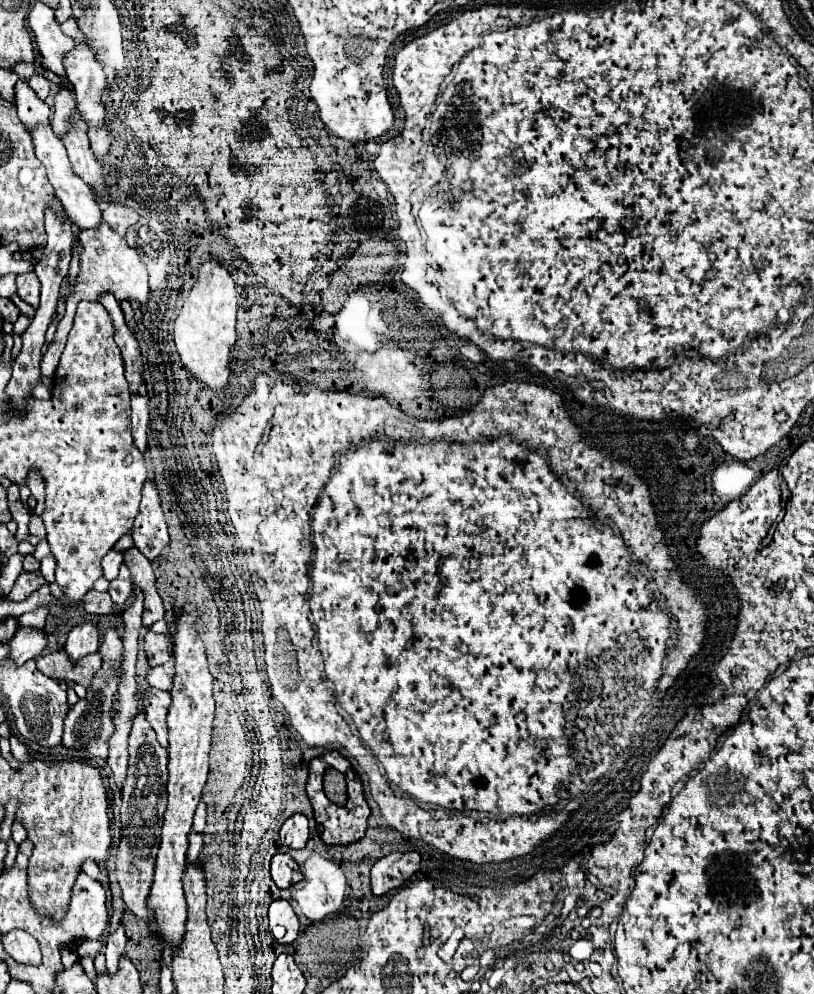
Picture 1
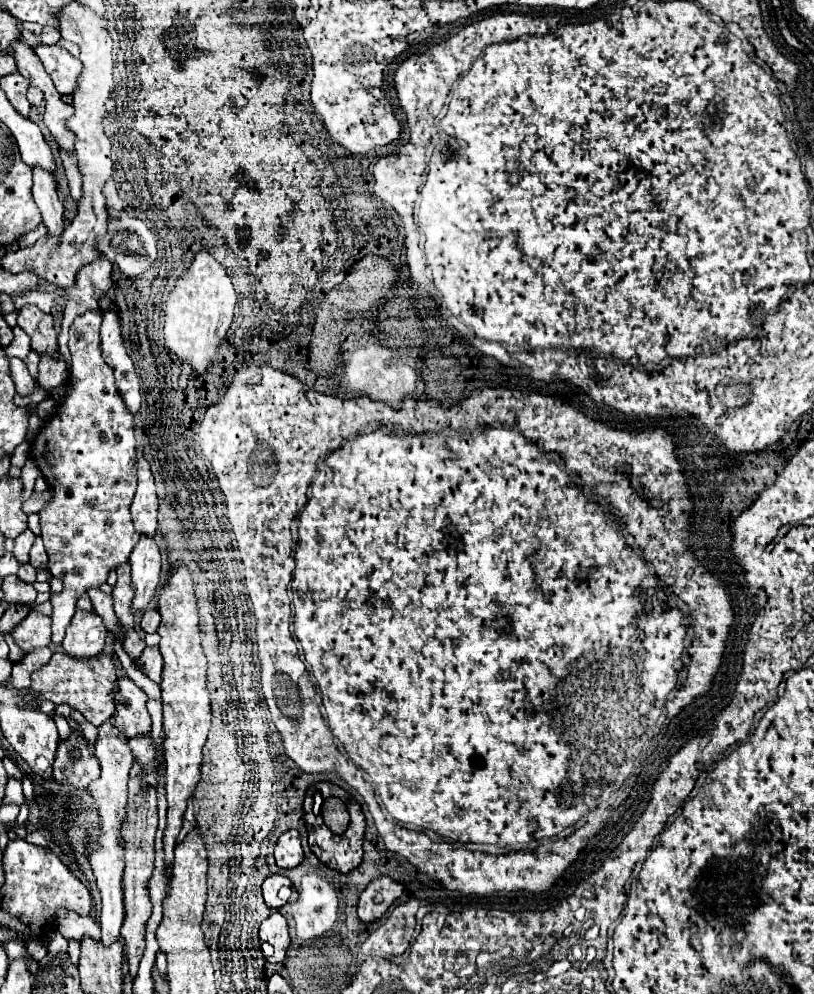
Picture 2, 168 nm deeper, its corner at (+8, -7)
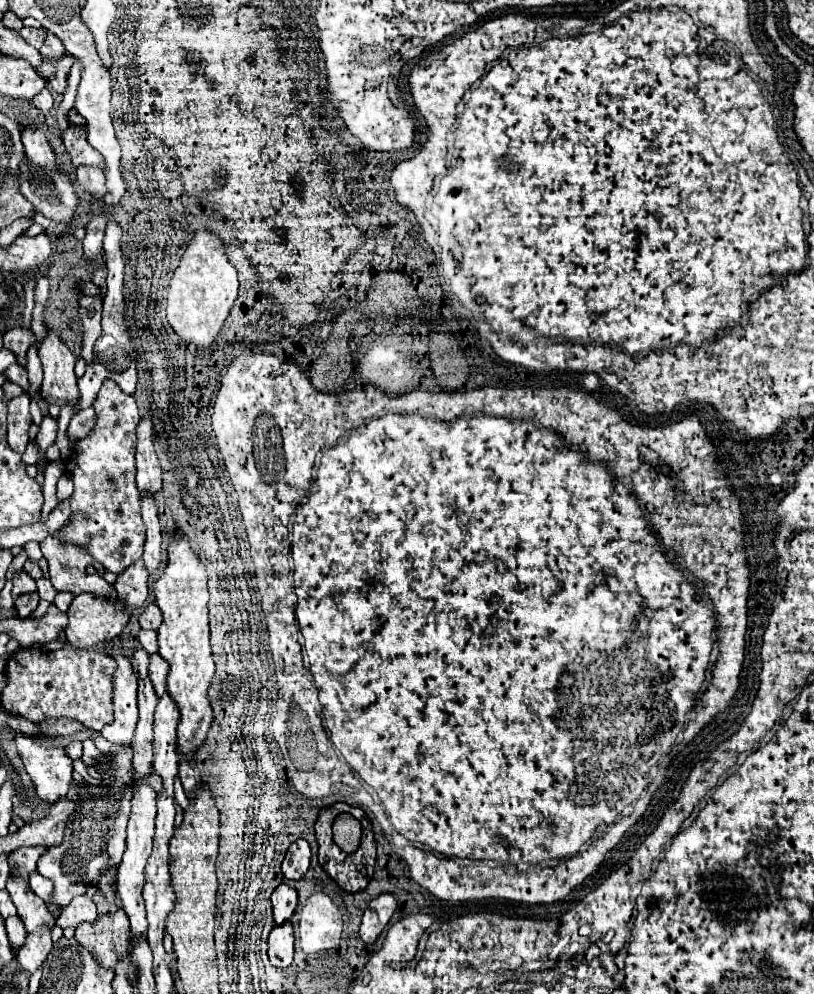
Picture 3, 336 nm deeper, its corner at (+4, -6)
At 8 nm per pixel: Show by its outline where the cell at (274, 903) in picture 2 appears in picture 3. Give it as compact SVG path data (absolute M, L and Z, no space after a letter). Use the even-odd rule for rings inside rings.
M288 885L276 887L276 891L272 893L272 905L274 905L274 921L276 921L276 925L286 923L292 917L292 913L296 911L296 905L298 905L296 889L292 889Z

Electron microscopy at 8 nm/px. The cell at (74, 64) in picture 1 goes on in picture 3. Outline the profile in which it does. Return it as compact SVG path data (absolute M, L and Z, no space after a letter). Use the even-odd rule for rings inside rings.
M48 33L48 35L46 35L46 41L44 41L44 45L40 47L40 53L42 53L44 57L54 59L54 61L58 61L60 57L66 55L66 51L64 51L60 39L58 39L54 33Z

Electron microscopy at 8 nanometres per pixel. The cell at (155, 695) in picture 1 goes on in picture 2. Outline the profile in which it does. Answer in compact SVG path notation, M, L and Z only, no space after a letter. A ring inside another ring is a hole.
M120 678L120 692L116 696L116 720L126 736L146 736L150 732L152 720L146 708L146 692L138 688L130 678Z

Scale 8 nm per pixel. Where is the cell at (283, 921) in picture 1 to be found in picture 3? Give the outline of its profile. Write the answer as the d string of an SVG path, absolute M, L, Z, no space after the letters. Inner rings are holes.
M278 925L268 937L268 957L274 967L290 967L294 955L294 935L292 925Z

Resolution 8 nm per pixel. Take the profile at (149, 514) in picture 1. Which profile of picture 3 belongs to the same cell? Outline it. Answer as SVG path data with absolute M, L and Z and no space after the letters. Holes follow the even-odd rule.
M144 415L138 425L138 447L136 447L136 481L140 493L150 491L150 495L156 495L162 489L162 469L158 465L158 455L154 451L152 443L154 425L152 415Z

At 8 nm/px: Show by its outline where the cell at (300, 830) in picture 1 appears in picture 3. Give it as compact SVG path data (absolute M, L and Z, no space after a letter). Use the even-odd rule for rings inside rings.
M298 839L296 843L292 843L282 861L284 877L292 881L300 881L310 867L310 857L312 853L310 853L310 845L306 839Z

